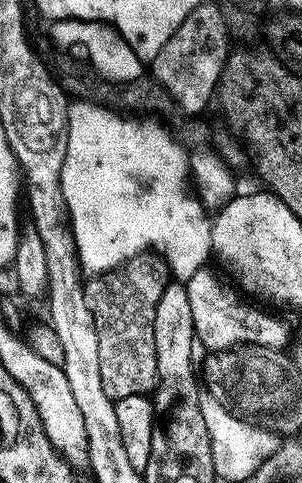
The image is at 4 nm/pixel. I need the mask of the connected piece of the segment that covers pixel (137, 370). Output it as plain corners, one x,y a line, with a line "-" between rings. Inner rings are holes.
158,254
133,256
127,264
87,279
86,301
96,326
100,382
112,401
144,396
155,391
158,382
154,319
156,302
168,283
168,267

